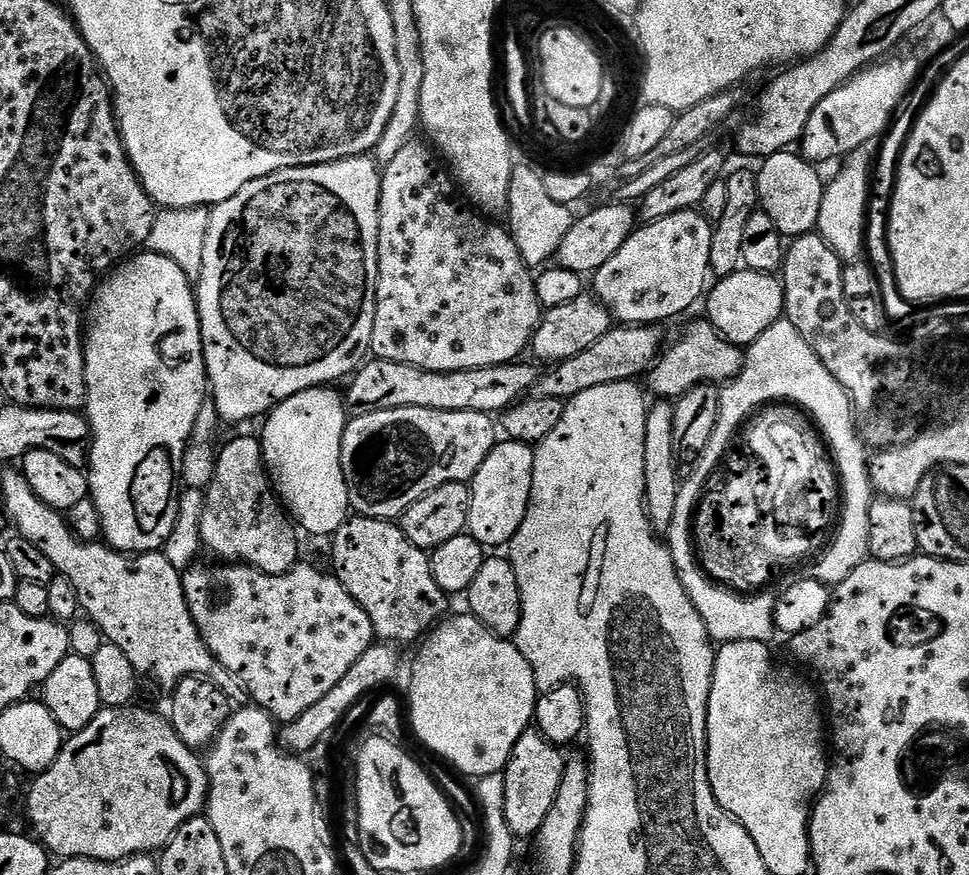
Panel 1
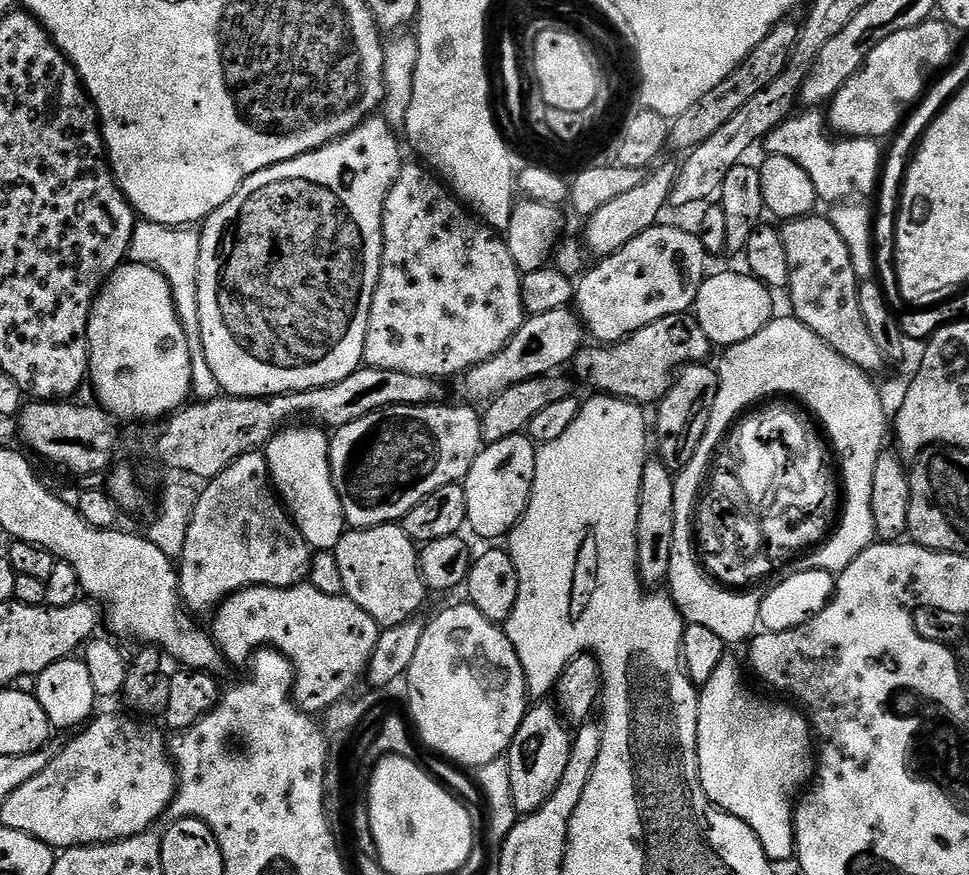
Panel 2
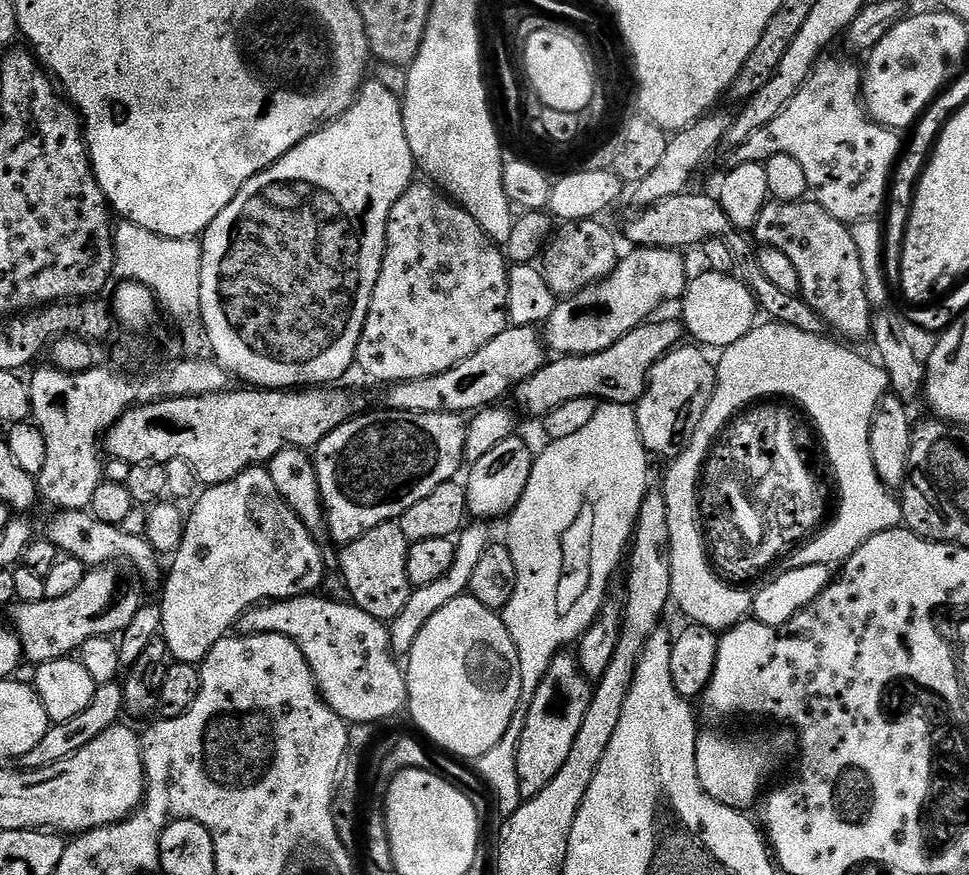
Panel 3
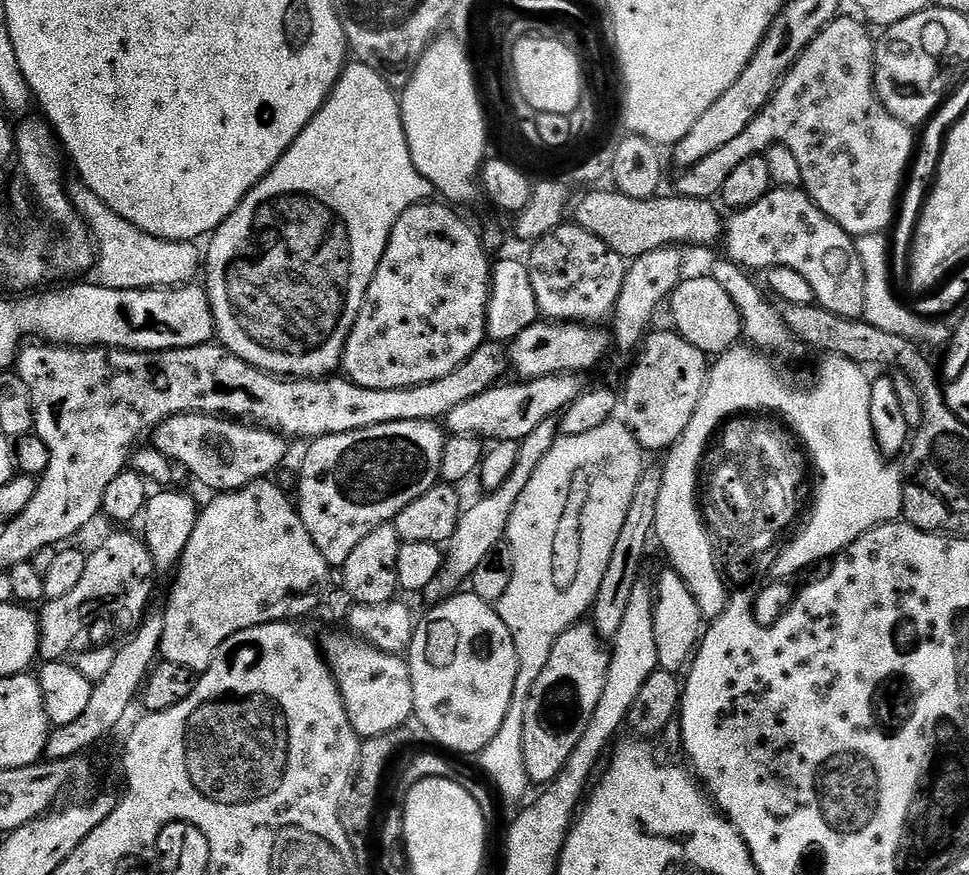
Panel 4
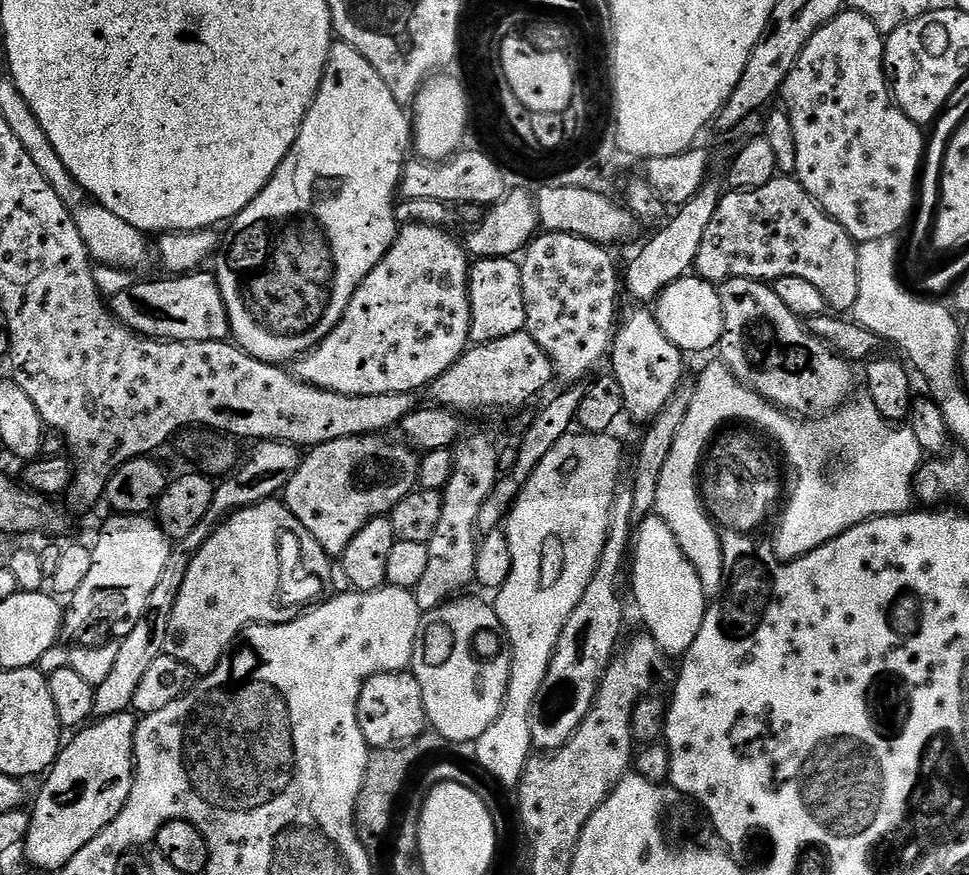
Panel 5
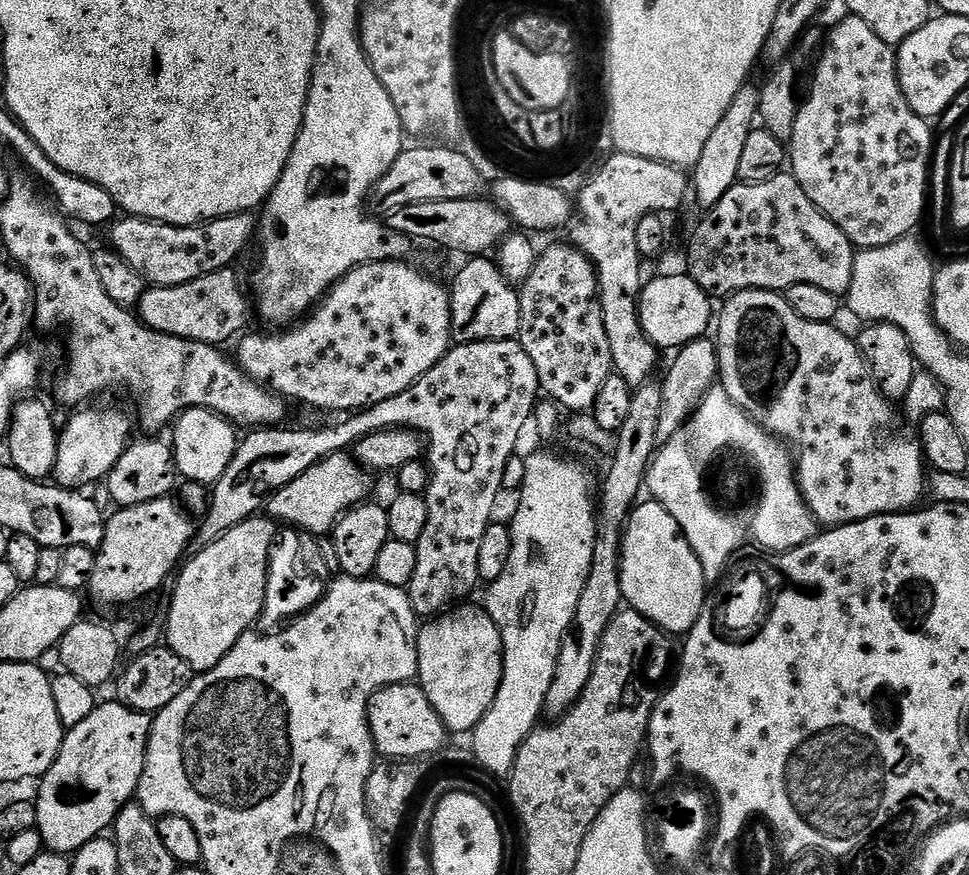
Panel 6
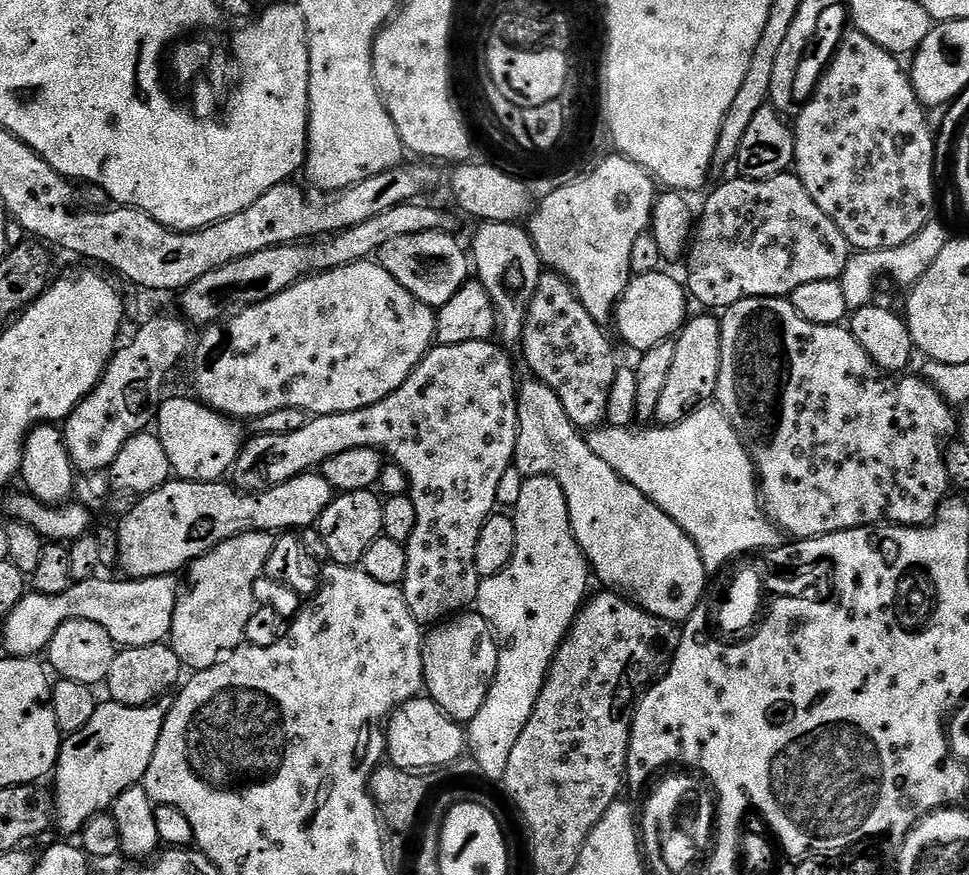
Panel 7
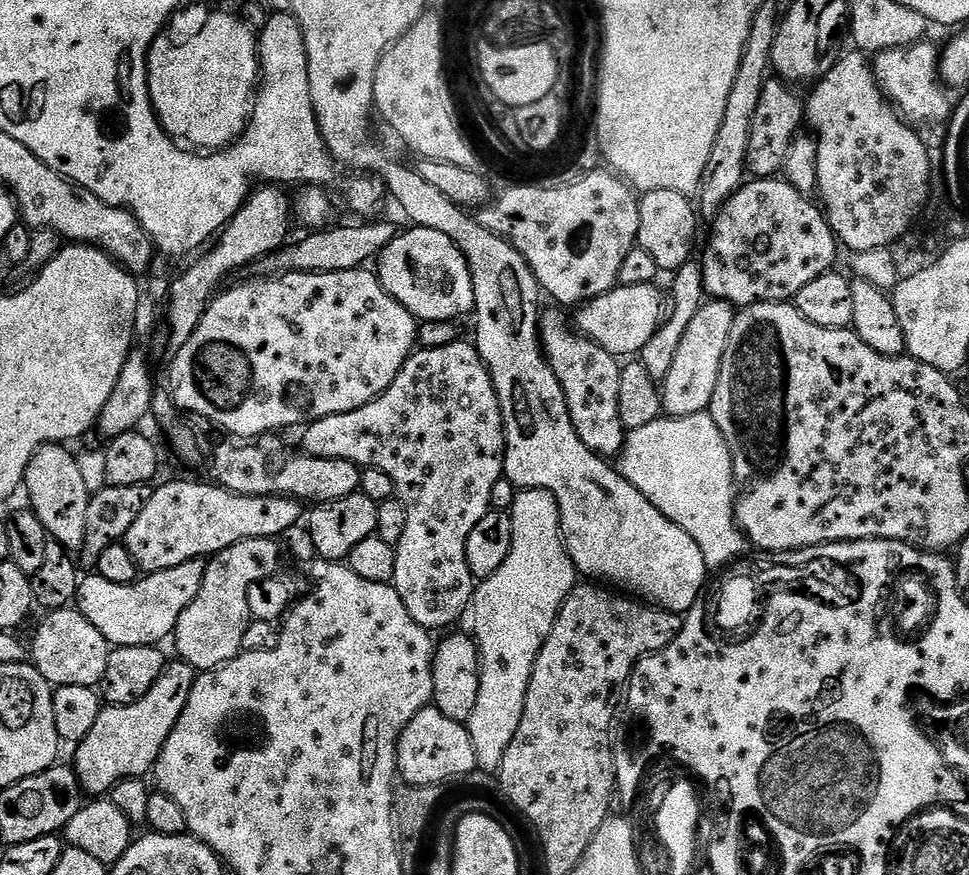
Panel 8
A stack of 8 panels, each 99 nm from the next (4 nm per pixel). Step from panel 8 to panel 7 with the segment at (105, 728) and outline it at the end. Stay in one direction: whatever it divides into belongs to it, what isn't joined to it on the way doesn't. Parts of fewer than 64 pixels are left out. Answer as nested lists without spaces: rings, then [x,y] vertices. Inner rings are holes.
[[[100,702],[94,718],[61,743],[54,769],[54,824],[68,835],[65,837],[82,833],[93,818],[111,809],[122,790],[130,790],[130,786],[143,781],[146,770],[150,770],[150,758],[154,758],[154,746],[158,746],[158,734],[162,734],[168,710],[169,705],[164,702],[144,708]]]

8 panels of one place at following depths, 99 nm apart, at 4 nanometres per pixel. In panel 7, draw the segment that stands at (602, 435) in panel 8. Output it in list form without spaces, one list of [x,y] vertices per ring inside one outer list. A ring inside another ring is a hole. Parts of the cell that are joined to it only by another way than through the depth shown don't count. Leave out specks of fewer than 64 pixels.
[[[551,270],[541,275],[524,323],[522,337],[524,360],[532,371],[529,373],[546,386],[550,386],[554,394],[558,394],[558,402],[562,402],[570,422],[574,422],[574,426],[581,430],[595,430],[608,418],[606,406],[610,398],[610,386],[614,386],[618,361],[616,361],[616,352],[604,332],[607,331],[598,322],[594,322],[594,318],[590,318],[586,306],[582,306],[578,294],[574,294],[567,280],[563,280],[557,272]]]

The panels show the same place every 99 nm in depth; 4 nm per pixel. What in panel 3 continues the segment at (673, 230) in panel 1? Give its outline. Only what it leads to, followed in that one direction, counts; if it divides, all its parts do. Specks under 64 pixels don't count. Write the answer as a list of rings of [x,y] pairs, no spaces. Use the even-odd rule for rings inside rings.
[[[670,248],[631,249],[629,256],[621,255],[616,269],[600,281],[583,288],[576,296],[561,299],[554,314],[542,328],[542,339],[549,353],[561,356],[590,356],[610,350],[630,330],[655,317],[663,304],[679,301],[688,289],[690,271],[679,251]]]

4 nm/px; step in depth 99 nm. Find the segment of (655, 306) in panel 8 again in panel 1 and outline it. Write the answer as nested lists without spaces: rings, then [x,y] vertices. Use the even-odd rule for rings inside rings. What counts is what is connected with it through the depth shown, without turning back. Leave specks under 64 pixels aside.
[[[741,270],[717,279],[707,293],[707,300],[706,319],[731,344],[753,344],[759,336],[766,334],[766,330],[770,330],[770,326],[774,326],[774,322],[784,316],[784,286],[781,277],[770,272]]]

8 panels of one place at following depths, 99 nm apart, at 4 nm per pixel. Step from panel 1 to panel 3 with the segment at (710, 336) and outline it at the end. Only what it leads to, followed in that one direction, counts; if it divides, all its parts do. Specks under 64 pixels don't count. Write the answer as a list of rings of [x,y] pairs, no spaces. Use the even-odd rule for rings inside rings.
[[[679,319],[659,320],[638,325],[634,330],[630,330],[630,334],[626,334],[621,340],[614,342],[614,346],[610,346],[610,350],[602,350],[598,354],[590,356],[561,356],[549,359],[544,368],[538,370],[538,374],[534,374],[514,390],[517,404],[515,407],[517,409],[520,407],[528,416],[543,418],[548,415],[551,408],[562,406],[562,402],[574,402],[574,398],[590,398],[592,396],[597,402],[635,405],[644,393],[644,385],[650,370],[666,353],[681,347],[683,340],[680,339],[685,339],[686,336],[684,325]]]

